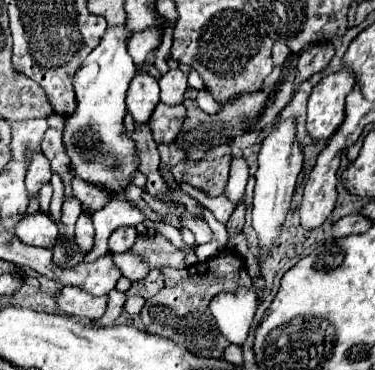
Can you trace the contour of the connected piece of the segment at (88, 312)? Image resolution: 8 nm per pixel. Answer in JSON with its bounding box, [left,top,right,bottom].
[55,286,107,320]

